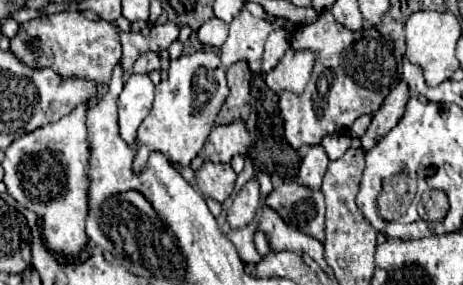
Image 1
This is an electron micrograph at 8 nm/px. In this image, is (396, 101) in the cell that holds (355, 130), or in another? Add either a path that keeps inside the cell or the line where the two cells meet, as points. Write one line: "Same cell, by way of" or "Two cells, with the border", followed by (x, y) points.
Two cells, with the border (360, 140), (364, 136), (364, 133), (366, 133), (366, 131), (368, 130), (373, 115)

